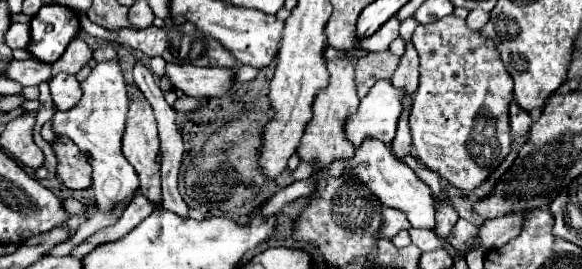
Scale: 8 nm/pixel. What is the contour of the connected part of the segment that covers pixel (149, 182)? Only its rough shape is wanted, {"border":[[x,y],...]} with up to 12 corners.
{"border":[[130,89],[122,151],[140,193],[162,201],[158,129],[150,103]]}

